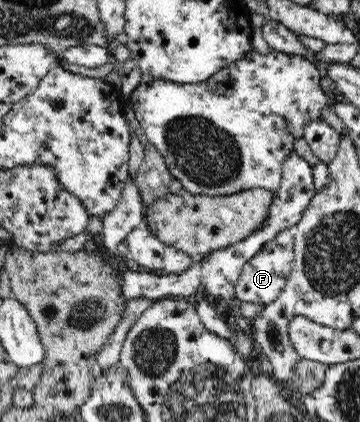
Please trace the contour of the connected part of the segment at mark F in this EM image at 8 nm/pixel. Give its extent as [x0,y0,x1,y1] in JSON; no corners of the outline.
[235,228,295,307]

